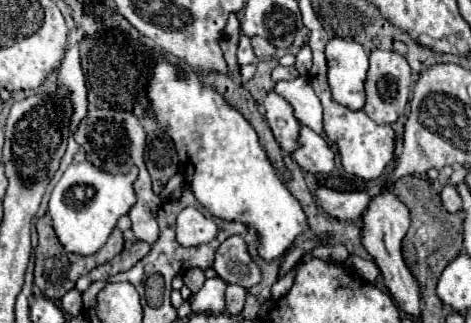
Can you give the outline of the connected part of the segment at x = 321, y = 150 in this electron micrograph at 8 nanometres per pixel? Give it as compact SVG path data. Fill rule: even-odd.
M303 126L299 132L299 150L291 158L311 174L329 174L335 168L335 154L327 140L313 132L309 126Z

